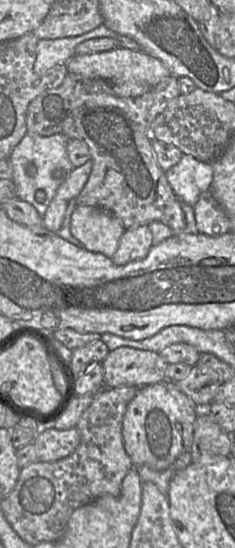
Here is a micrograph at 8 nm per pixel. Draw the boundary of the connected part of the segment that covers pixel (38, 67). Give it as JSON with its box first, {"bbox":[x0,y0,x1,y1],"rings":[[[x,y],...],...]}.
{"bbox":[33,25,117,74],"rings":[[[102,25],[80,36],[39,40],[37,57],[33,66],[34,72],[43,74],[56,65],[65,64],[75,55],[77,45],[89,39],[101,37],[117,40],[117,34],[108,31],[107,27],[102,27]]]}

